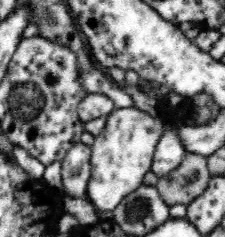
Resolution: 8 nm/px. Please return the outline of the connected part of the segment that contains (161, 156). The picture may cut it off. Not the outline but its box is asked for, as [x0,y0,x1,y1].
[151,131,186,179]

